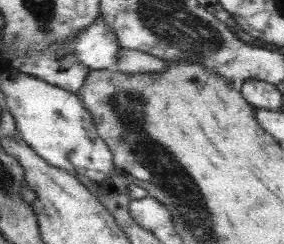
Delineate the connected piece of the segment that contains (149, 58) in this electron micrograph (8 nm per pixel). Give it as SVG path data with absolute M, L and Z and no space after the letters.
M121 47L119 49L119 61L111 66L111 70L121 71L125 73L149 73L149 75L157 75L161 71L167 69L167 63L160 60L149 53L127 49Z

